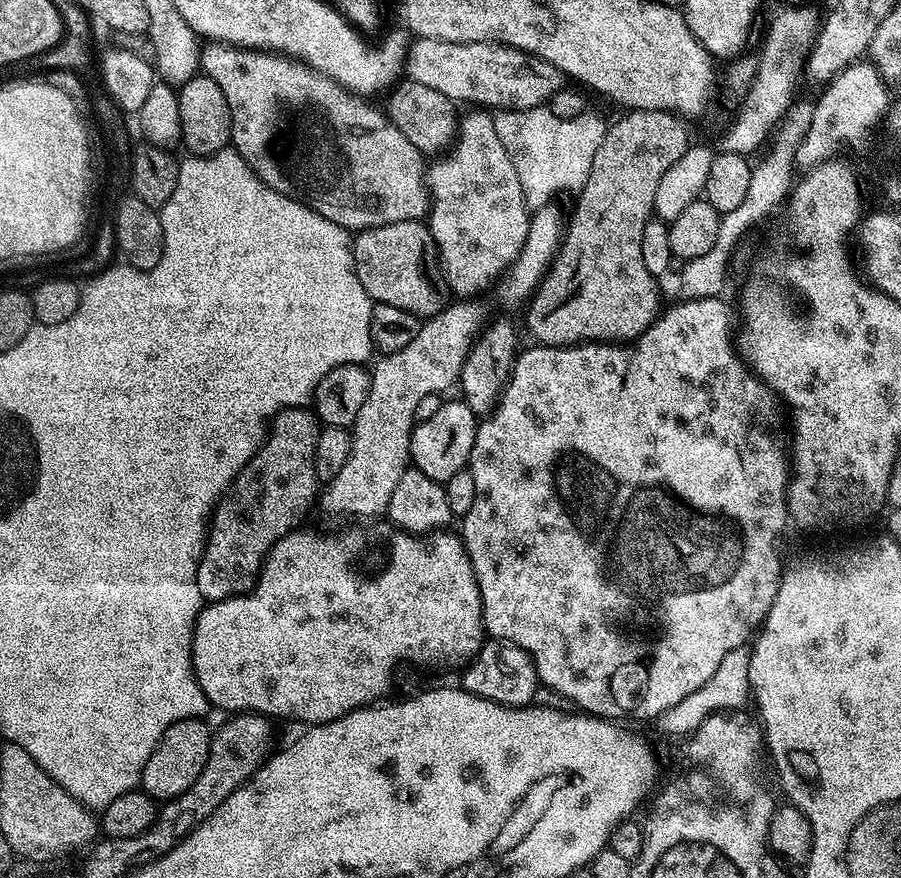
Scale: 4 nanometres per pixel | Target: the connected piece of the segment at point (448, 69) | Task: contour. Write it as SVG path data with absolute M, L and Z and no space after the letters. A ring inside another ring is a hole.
M423 38L413 39L409 43L406 76L414 82L422 82L422 86L431 86L433 90L439 90L442 94L446 94L446 98L457 102L465 100L466 103L472 104L468 106L483 106L488 110L509 112L524 112L527 108L547 105L550 97L566 84L566 77L558 70L558 66L537 56L531 56L521 48L510 48L506 44L495 42L455 44L445 40L425 40Z

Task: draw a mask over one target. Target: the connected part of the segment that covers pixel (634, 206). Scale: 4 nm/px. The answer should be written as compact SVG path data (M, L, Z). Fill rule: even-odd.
M637 108L635 110L625 111L623 115L624 117L621 120L611 121L608 124L608 133L602 138L602 146L598 146L598 151L594 153L594 166L590 166L590 174L586 178L584 185L579 188L578 195L575 197L577 199L576 209L572 212L572 220L570 216L570 219L567 221L563 237L560 241L560 248L556 251L556 257L552 260L552 265L549 266L548 273L542 277L540 284L527 301L528 328L532 331L532 336L536 339L533 341L537 345L547 346L549 348L562 348L585 342L631 342L636 337L642 335L655 322L657 316L662 311L662 305L660 305L660 288L656 285L656 282L658 282L657 277L646 270L646 265L642 260L643 228L645 221L653 215L654 190L658 190L658 181L662 179L662 174L670 166L674 166L674 162L678 162L678 158L682 158L682 154L686 154L686 150L690 147L688 128L684 125L687 123L674 112Z

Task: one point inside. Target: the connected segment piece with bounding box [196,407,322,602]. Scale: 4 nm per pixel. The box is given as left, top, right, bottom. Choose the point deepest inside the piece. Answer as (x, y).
(270, 496)

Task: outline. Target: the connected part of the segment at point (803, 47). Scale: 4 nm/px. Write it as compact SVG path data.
M790 6L782 9L770 22L760 54L757 70L744 105L735 111L735 120L716 145L717 151L753 155L767 143L771 134L795 103L798 86L807 65L809 51L822 23L820 14L810 6Z

